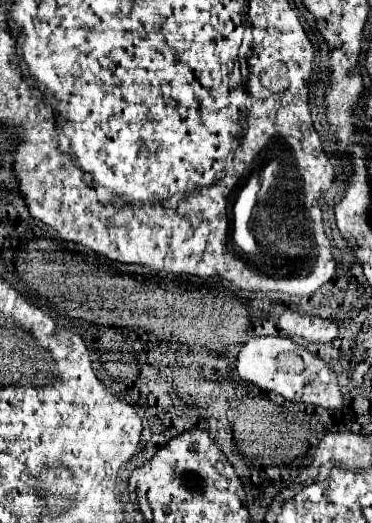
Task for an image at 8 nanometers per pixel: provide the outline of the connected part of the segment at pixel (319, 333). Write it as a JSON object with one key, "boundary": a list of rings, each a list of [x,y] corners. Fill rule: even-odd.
{"boundary":[[[285,311],[279,317],[279,329],[303,337],[311,343],[331,343],[337,337],[337,323],[321,317],[303,317],[295,311]]]}

